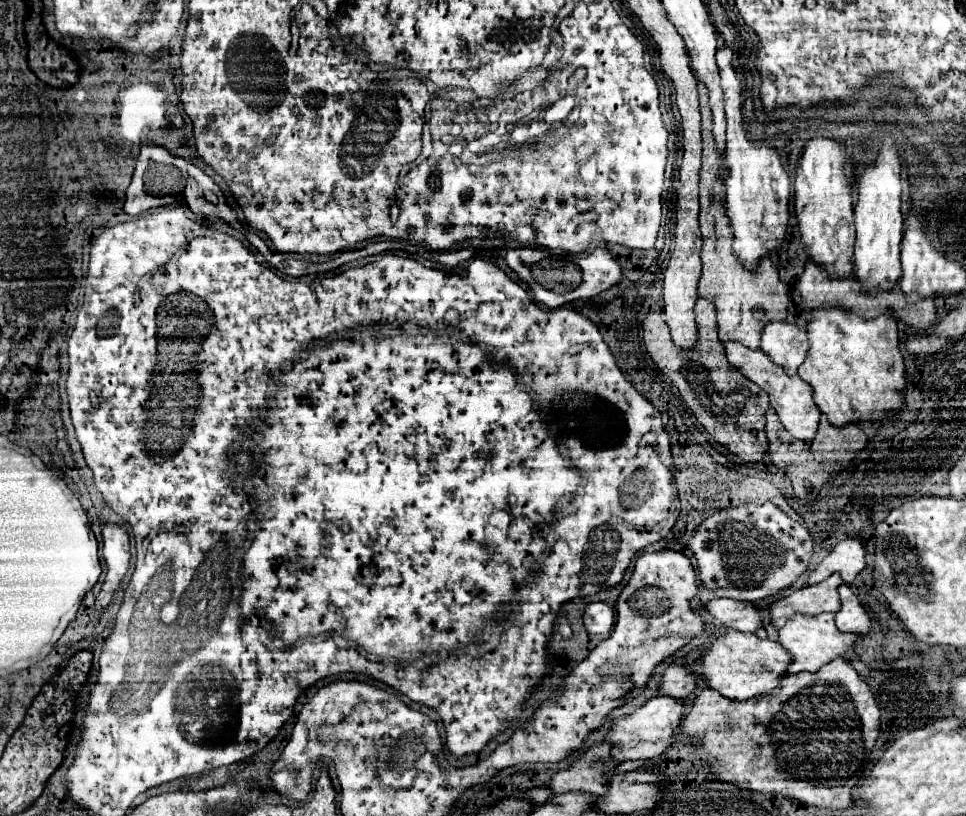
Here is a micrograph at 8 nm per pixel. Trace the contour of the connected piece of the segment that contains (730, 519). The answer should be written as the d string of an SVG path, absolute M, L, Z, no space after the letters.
M744 503L712 511L694 531L690 549L698 561L698 577L708 591L738 601L760 601L790 587L808 567L812 537L774 503Z

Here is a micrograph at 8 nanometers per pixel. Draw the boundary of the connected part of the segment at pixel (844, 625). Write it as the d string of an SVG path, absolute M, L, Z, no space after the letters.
M840 585L838 595L840 595L840 609L834 613L836 627L848 633L868 633L870 617L860 605L860 599L850 591L848 585Z

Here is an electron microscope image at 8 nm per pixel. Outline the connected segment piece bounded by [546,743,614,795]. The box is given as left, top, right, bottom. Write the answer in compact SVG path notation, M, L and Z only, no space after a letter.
M608 743L592 745L584 751L582 759L572 763L568 769L560 769L550 775L546 787L554 793L584 791L592 795L602 795L606 789L606 779L602 779L602 775L614 767L614 763L608 759L608 751Z

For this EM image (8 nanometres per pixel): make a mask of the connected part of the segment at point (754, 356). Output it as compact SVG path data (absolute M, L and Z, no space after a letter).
M738 341L724 343L724 349L726 349L728 361L736 369L740 369L744 377L756 381L756 385L760 385L768 393L770 403L776 409L784 429L790 435L794 435L796 439L802 439L802 441L810 443L814 433L816 433L816 429L818 429L818 419L820 419L818 405L814 403L814 397L812 397L812 387L806 381L802 381L798 375L796 377L788 377L784 373L784 369L780 369L780 365L772 363L772 359L762 349L748 349L742 343L738 343Z

